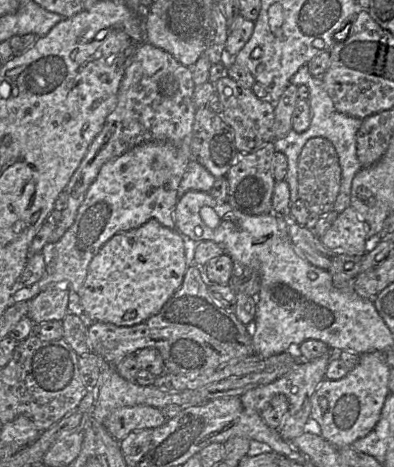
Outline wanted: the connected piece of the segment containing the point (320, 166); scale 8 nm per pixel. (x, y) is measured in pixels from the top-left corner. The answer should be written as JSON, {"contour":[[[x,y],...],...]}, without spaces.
{"contour":[[[323,137],[310,138],[298,158],[298,195],[308,212],[323,216],[333,210],[341,184],[341,168],[333,144]]]}

